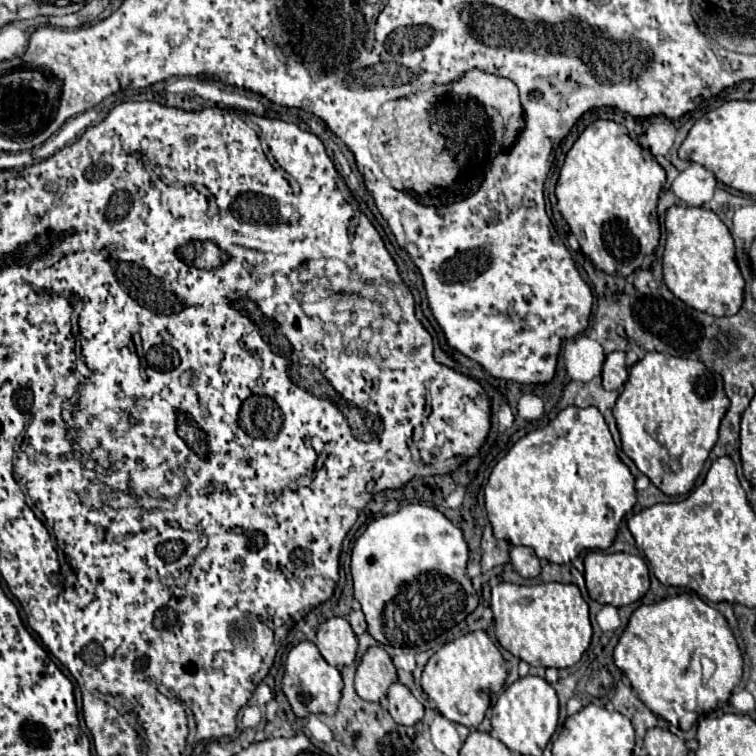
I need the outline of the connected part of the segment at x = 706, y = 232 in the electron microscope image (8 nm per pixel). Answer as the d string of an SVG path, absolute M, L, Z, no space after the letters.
M672 206L666 210L666 246L662 276L668 290L694 310L732 316L744 302L744 278L736 266L734 240L724 222L706 208Z

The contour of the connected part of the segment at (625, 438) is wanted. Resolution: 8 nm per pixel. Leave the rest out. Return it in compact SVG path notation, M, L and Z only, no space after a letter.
M648 352L638 360L624 384L624 392L618 396L614 406L614 418L624 454L634 460L638 470L650 478L650 482L668 496L686 494L692 490L700 476L704 462L718 440L718 426L728 410L728 398L724 394L722 376L708 370L700 360L676 358L662 352Z

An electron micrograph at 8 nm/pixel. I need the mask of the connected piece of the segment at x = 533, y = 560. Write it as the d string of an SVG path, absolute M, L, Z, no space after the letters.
M512 546L510 564L522 578L536 578L540 574L540 560L528 546Z

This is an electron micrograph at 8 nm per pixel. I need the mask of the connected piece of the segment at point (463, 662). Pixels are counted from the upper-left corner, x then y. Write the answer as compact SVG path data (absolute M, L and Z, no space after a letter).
M476 630L436 650L424 666L420 686L442 716L446 716L450 722L476 728L484 720L484 714L492 702L492 694L502 690L506 676L504 658L498 646L484 630Z

